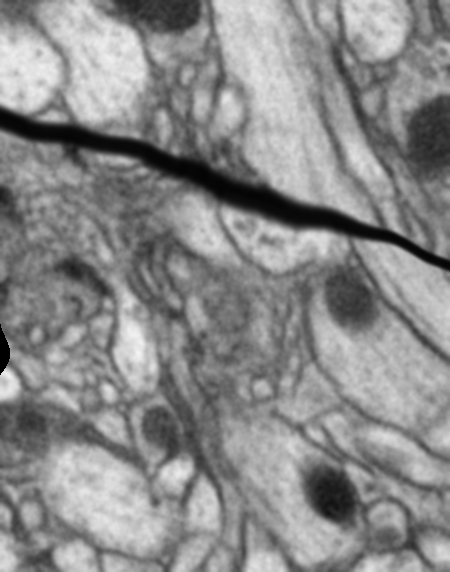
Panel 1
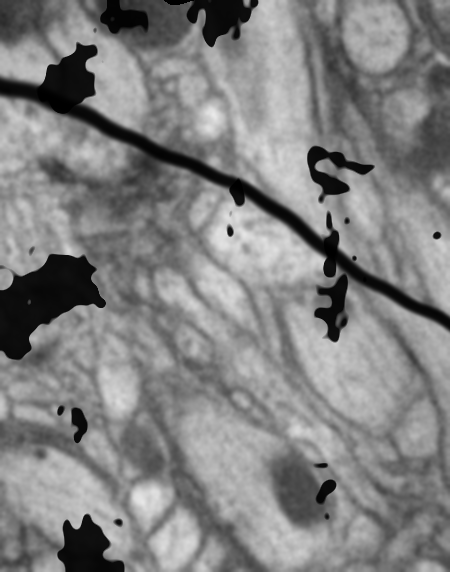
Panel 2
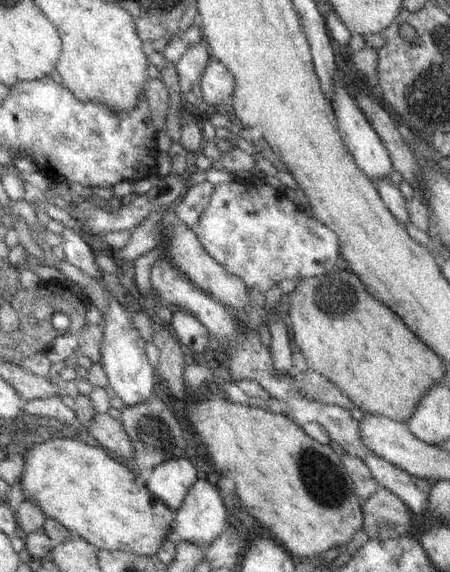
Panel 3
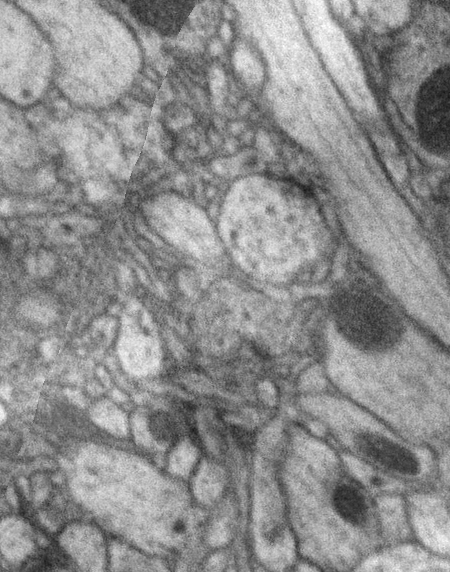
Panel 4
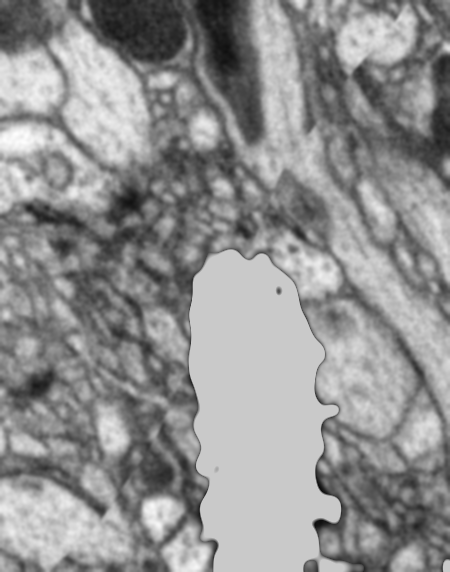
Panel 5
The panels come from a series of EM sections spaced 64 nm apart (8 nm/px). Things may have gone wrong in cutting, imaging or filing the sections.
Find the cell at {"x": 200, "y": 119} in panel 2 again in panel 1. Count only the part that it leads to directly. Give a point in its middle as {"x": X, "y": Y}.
{"x": 229, "y": 112}

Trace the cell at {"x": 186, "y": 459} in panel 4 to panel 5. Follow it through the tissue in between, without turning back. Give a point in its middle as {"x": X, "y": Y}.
{"x": 160, "y": 514}

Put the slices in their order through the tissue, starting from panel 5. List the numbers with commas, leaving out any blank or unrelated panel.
5, 2, 3, 1, 4

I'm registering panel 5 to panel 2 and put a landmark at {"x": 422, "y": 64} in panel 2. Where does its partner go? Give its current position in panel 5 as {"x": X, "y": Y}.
{"x": 430, "y": 54}

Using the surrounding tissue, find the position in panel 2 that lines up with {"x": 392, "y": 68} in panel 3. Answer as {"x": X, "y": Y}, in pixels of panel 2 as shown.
{"x": 394, "y": 112}

